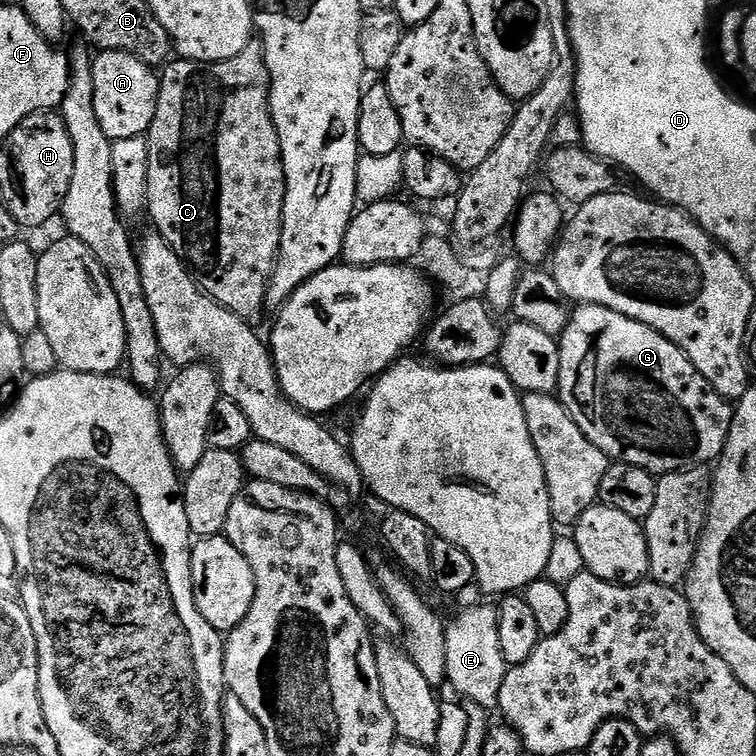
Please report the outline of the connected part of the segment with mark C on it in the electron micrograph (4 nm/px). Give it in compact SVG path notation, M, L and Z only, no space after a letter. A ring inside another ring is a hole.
M253 38L238 54L229 60L213 64L199 64L196 60L183 58L173 59L163 69L160 76L160 93L158 94L158 110L154 110L154 122L150 122L146 139L148 142L148 195L146 197L147 215L152 215L155 231L178 254L178 258L196 277L201 292L214 298L226 310L238 314L238 318L256 322L266 312L268 284L272 281L272 271L276 269L276 256L280 253L280 239L284 225L284 199L286 198L286 178L284 163L280 149L280 135L274 126L274 118L270 110L268 95L270 94L270 74L266 70L264 45L259 39Z

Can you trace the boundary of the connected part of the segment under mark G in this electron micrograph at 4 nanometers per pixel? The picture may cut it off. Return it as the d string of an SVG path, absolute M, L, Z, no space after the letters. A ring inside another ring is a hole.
M580 304L571 309L568 324L564 327L564 333L558 337L558 343L560 369L558 370L556 392L560 404L570 414L570 418L574 418L574 422L578 422L578 430L582 430L582 434L586 434L586 438L590 438L590 442L594 442L594 446L598 446L598 450L605 452L609 461L633 464L639 468L645 468L647 472L663 474L678 472L689 466L708 466L720 459L722 450L728 441L728 431L732 425L733 405L716 393L714 386L710 386L710 382L706 382L706 378L702 378L702 374L693 366L690 358L686 358L684 351L674 342L670 342L660 332L656 332L642 322L638 322L634 318L626 318L626 314L618 314L606 306L597 304Z

